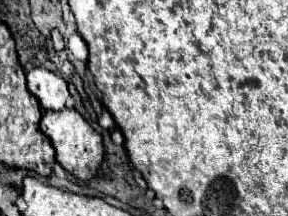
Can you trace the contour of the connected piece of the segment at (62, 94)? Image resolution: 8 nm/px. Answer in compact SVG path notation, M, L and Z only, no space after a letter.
M32 68L26 74L28 90L32 96L36 96L42 110L62 110L66 100L70 98L68 84L58 74L44 70L44 68Z

